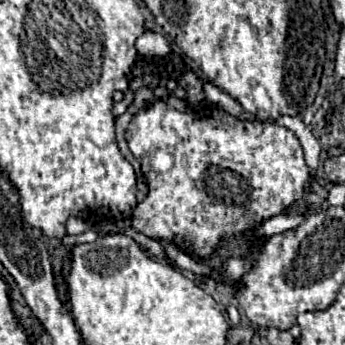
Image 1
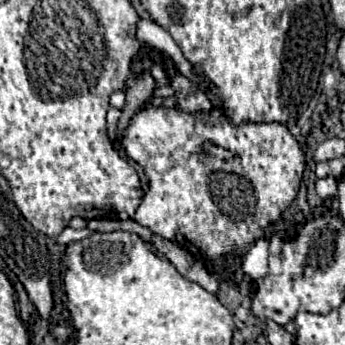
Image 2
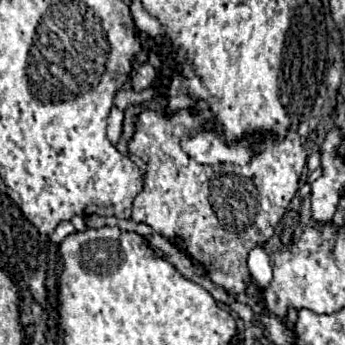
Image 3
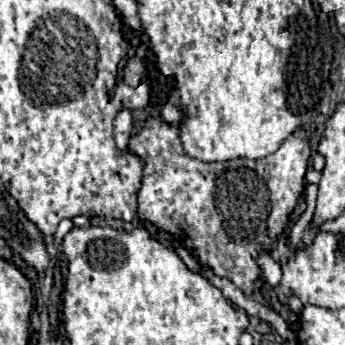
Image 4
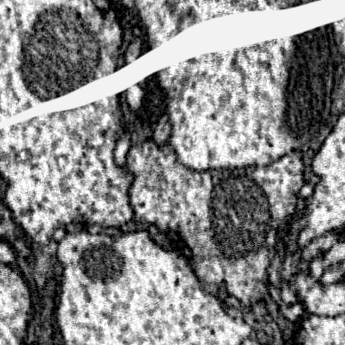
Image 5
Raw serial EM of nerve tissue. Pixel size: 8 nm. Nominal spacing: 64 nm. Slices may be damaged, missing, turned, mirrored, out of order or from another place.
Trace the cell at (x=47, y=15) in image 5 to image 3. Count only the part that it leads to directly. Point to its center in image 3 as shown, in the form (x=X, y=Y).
(x=38, y=78)

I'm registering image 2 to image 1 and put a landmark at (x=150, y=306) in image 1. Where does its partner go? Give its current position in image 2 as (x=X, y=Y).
(x=151, y=304)

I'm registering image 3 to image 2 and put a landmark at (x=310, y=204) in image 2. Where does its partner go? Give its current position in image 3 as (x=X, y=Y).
(x=307, y=204)

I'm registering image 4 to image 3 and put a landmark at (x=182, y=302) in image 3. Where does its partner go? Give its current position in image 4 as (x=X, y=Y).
(x=190, y=299)

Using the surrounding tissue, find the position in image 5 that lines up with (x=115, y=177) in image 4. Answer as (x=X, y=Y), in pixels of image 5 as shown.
(x=112, y=186)

